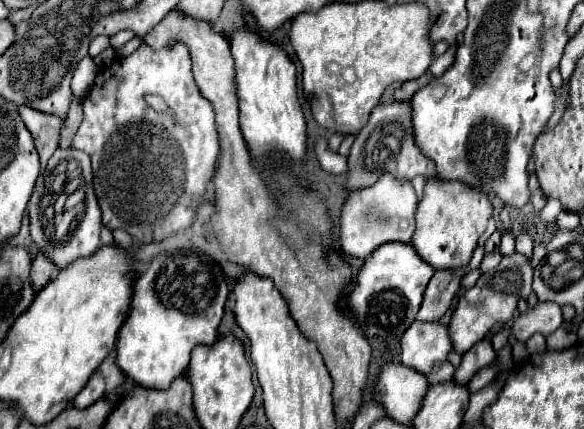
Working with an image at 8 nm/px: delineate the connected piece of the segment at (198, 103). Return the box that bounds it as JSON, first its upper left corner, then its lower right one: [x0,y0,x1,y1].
[72,44,218,244]

